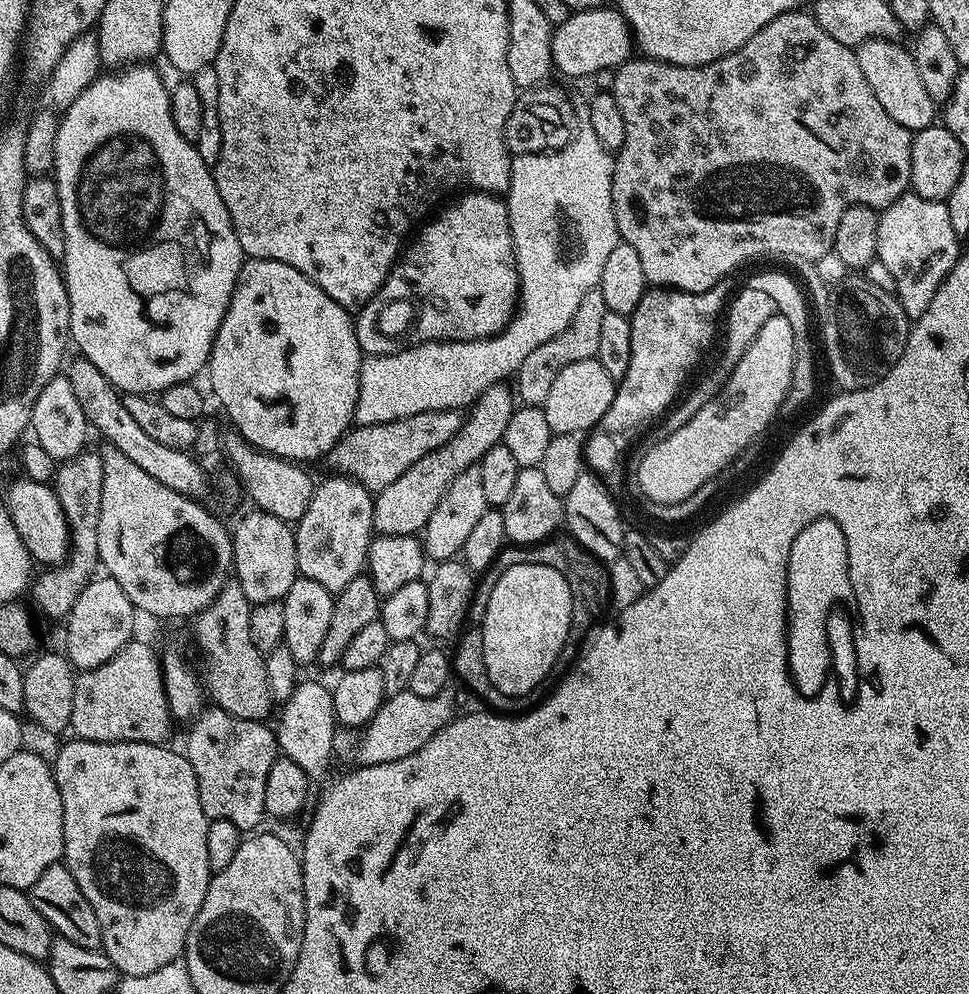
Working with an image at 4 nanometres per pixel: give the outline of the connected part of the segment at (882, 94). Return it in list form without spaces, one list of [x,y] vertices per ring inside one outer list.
[[[868,40],[855,49],[858,58],[858,66],[862,66],[862,75],[866,77],[866,83],[869,84],[870,90],[874,90],[874,98],[882,105],[882,110],[898,122],[898,126],[906,126],[906,130],[913,134],[921,132],[924,128],[933,127],[935,118],[938,116],[938,106],[926,94],[922,87],[922,82],[918,82],[918,66],[914,66],[914,58],[907,47],[902,48],[902,44],[895,40]]]

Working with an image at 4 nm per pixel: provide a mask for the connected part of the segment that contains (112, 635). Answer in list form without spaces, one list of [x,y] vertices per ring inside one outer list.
[[[107,574],[97,575],[89,580],[88,585],[78,594],[64,628],[63,655],[68,657],[73,669],[89,672],[114,658],[122,646],[126,646],[137,635],[136,607],[126,598],[126,593],[114,578]]]

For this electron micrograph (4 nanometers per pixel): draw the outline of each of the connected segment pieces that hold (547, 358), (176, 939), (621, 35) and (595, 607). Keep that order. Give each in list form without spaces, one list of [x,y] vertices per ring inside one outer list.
[[[596,287],[585,294],[582,302],[578,305],[578,311],[574,318],[570,318],[570,326],[558,334],[558,338],[550,338],[550,342],[542,342],[529,356],[518,366],[514,377],[514,392],[521,405],[529,408],[543,408],[546,397],[550,394],[550,385],[574,362],[586,362],[596,359],[598,345],[600,345],[600,327],[608,313],[606,298],[602,298],[602,290]]]
[[[75,738],[69,741],[69,744],[64,744],[57,750],[56,760],[54,759],[52,764],[52,773],[56,775],[58,782],[58,794],[62,794],[63,863],[68,865],[70,874],[74,874],[74,882],[78,882],[78,890],[86,894],[86,902],[94,906],[94,914],[102,930],[100,939],[102,950],[110,958],[110,962],[114,962],[117,973],[124,976],[151,974],[183,953],[184,943],[190,934],[190,926],[194,926],[194,918],[198,918],[198,910],[208,893],[210,869],[206,858],[206,830],[210,821],[202,810],[202,802],[198,798],[198,778],[194,778],[194,766],[190,766],[188,757],[183,751],[171,752],[164,744],[94,742]]]
[[[612,6],[602,8],[586,8],[573,11],[566,22],[555,25],[552,34],[552,66],[557,73],[564,76],[592,76],[595,72],[615,70],[627,62],[634,52],[634,37],[624,16]]]
[[[560,534],[555,538],[549,538],[543,540],[540,544],[531,546],[505,546],[500,549],[496,560],[476,581],[476,590],[472,597],[472,607],[470,609],[470,620],[473,625],[478,626],[484,620],[486,602],[490,598],[490,590],[494,590],[494,582],[498,582],[498,578],[502,578],[502,574],[506,574],[506,570],[510,570],[510,566],[515,564],[545,564],[554,570],[558,570],[558,574],[562,574],[562,578],[566,578],[566,582],[570,586],[572,625],[568,631],[564,648],[560,652],[560,657],[556,659],[555,666],[555,671],[563,674],[576,663],[576,658],[580,654],[584,640],[597,621],[601,619],[600,611],[603,610],[604,604],[606,608],[609,603],[610,585],[605,561],[600,560],[594,554],[590,554],[568,534]]]

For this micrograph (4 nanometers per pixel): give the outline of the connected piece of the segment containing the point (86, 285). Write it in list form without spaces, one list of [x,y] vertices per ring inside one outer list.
[[[141,62],[97,76],[90,86],[86,86],[86,90],[82,90],[82,94],[78,94],[78,98],[74,98],[69,108],[63,109],[56,143],[54,179],[58,186],[58,198],[62,202],[62,230],[66,238],[62,275],[70,302],[70,340],[80,347],[79,355],[94,362],[105,378],[124,394],[159,394],[178,382],[191,381],[207,369],[208,359],[212,356],[212,343],[222,326],[222,318],[230,306],[240,268],[246,259],[226,210],[226,202],[222,202],[222,194],[218,194],[213,169],[202,162],[202,154],[198,154],[195,143],[182,138],[178,126],[174,126],[174,114],[170,114],[169,85],[164,85],[163,78],[152,66],[151,63]]]

